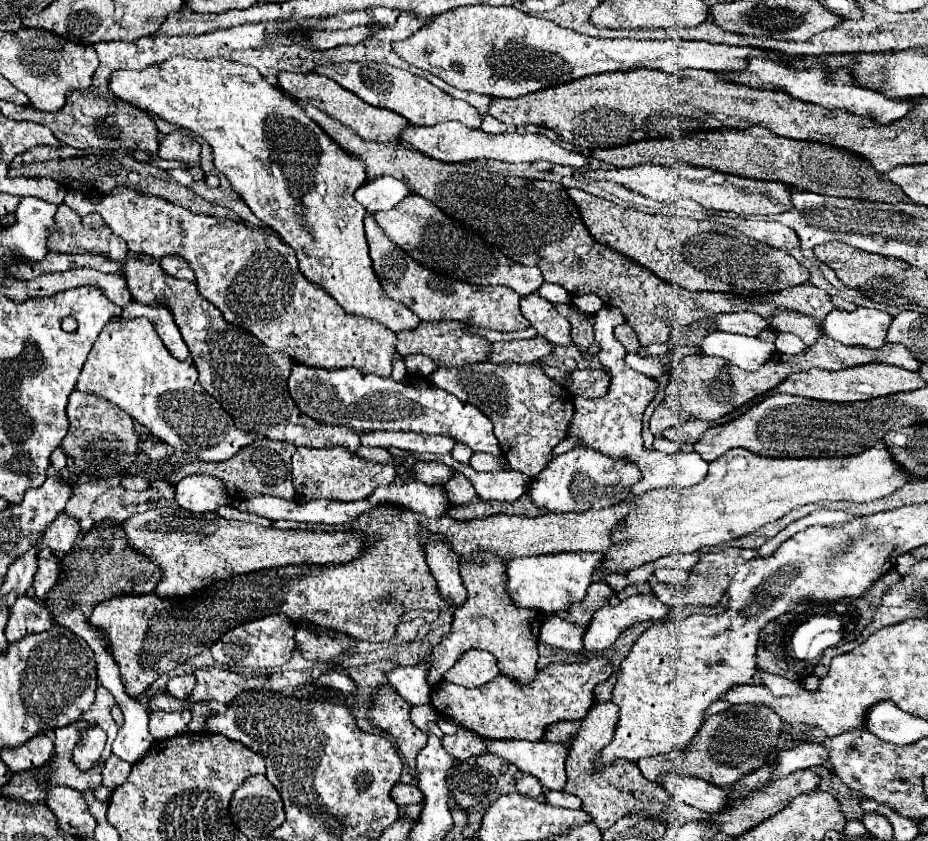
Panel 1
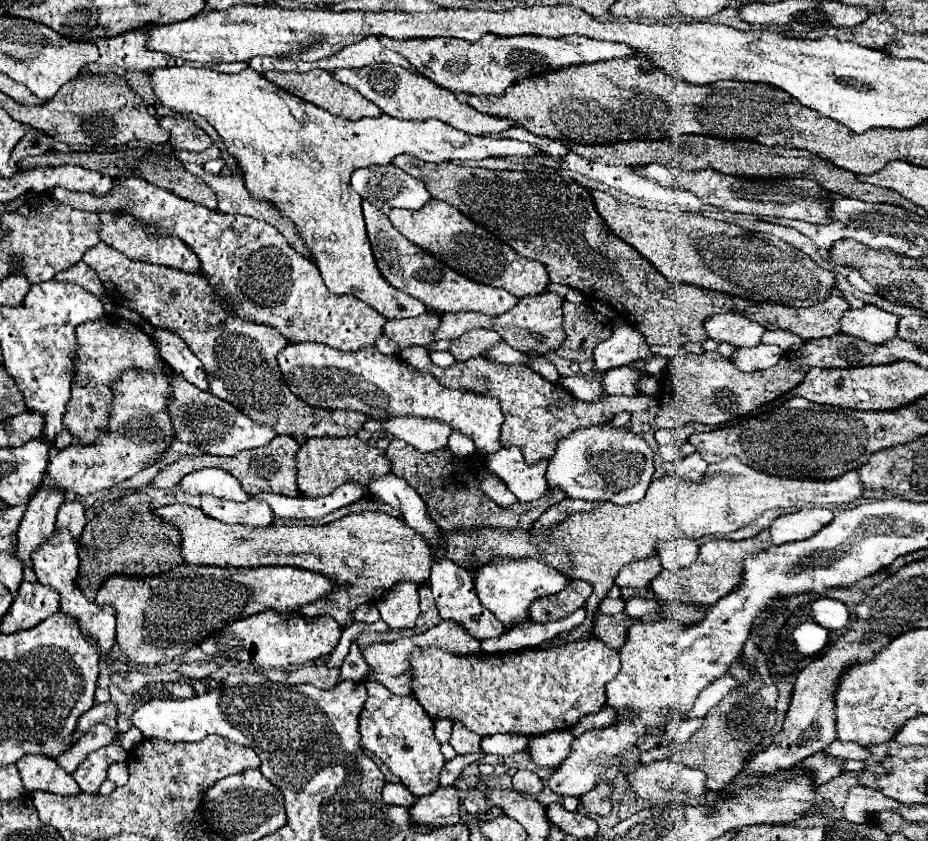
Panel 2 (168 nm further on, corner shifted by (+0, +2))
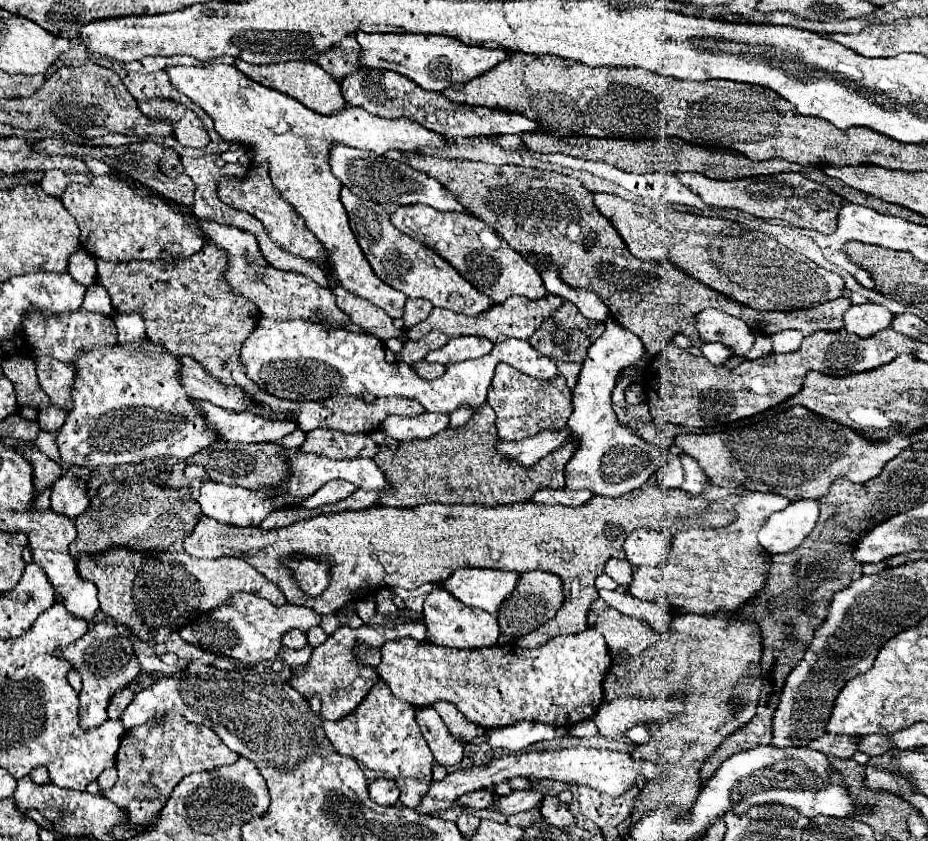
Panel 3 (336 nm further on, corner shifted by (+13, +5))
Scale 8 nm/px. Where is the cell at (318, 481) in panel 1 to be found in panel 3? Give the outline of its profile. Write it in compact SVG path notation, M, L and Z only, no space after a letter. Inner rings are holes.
M311 430L307 432L307 442L301 446L303 452L313 452L319 456L343 460L343 458L373 458L379 452L367 434L345 434L337 430Z

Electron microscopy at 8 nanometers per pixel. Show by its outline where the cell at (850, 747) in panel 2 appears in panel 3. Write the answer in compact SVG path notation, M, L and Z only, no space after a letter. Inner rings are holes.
M871 734L859 740L859 752L865 752L869 756L881 756L891 748L895 748L895 744L891 744L889 734Z

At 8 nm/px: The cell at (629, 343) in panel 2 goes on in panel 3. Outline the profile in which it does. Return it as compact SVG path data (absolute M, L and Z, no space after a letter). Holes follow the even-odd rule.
M609 320L605 332L591 344L579 374L579 382L573 390L573 414L567 422L571 428L571 438L579 440L579 448L565 466L569 490L585 488L593 494L617 498L643 486L655 472L659 472L659 468L663 468L663 464L667 464L665 452L659 450L659 446L645 442L627 426L619 424L611 408L611 392L619 372L635 364L643 352L643 342L615 320Z

